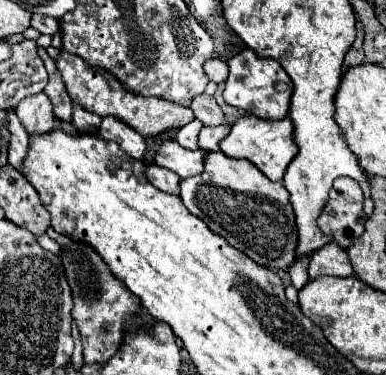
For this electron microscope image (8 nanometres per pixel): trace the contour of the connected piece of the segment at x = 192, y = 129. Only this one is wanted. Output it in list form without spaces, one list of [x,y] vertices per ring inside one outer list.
[[[191,120],[187,126],[179,128],[177,130],[177,136],[175,140],[187,148],[187,150],[199,150],[199,144],[197,144],[197,136],[199,136],[199,130],[203,128],[203,124],[199,120]]]

